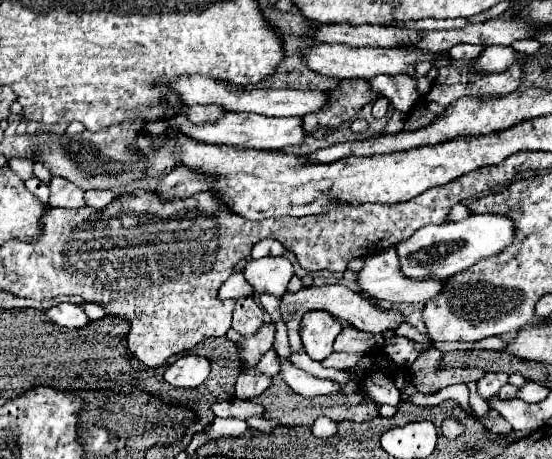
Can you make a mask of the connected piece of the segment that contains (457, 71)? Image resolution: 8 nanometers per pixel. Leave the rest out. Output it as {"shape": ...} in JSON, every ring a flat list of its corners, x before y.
{"shape":[[459,44,459,46,453,46,449,52,451,52,451,58,455,58,455,66,451,66,451,68,439,68,439,76,433,80,429,94,419,96,419,100,415,102,415,106,407,114,407,118,405,118,405,130,419,130,419,128,429,126,435,118,439,118,459,98,473,98,473,96,477,96,477,98,507,96,507,94,515,92,515,88,521,82,521,76,523,76,521,66,511,66,507,72,491,74,491,76,479,76,479,74,475,74,469,68,469,64,471,64,473,58,477,58,483,52,483,46]]}

